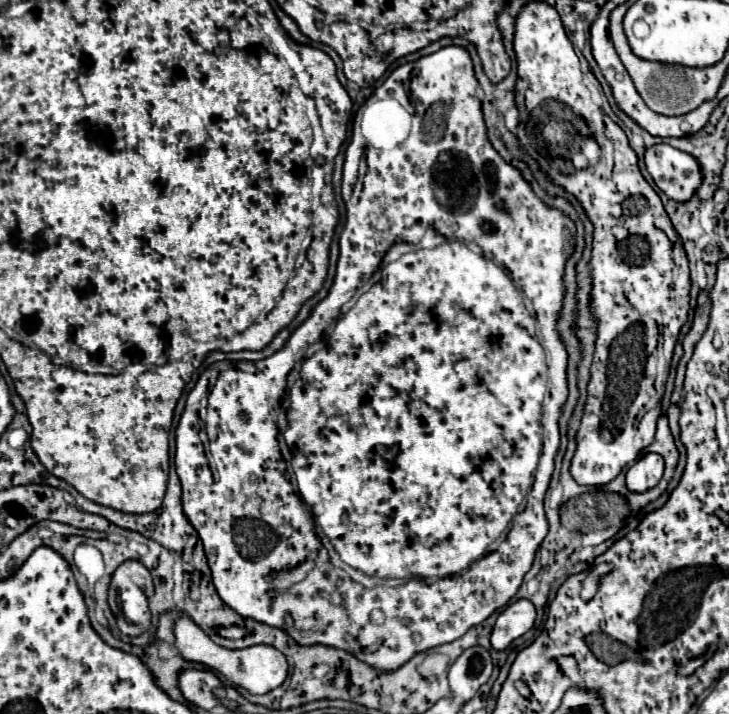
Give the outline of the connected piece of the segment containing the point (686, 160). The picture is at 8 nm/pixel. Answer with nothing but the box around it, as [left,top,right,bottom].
[644,143,702,201]

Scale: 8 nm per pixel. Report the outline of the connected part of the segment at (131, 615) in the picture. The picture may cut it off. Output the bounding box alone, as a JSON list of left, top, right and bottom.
[108,559,154,635]

